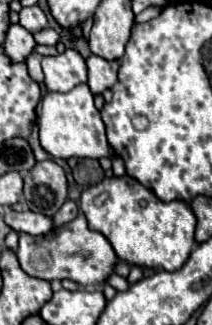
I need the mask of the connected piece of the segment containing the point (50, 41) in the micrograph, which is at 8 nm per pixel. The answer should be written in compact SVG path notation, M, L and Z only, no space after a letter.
M49 27L49 29L43 29L41 33L35 33L35 41L39 45L51 45L51 47L55 47L59 43L59 35L57 35L57 31L53 31Z

